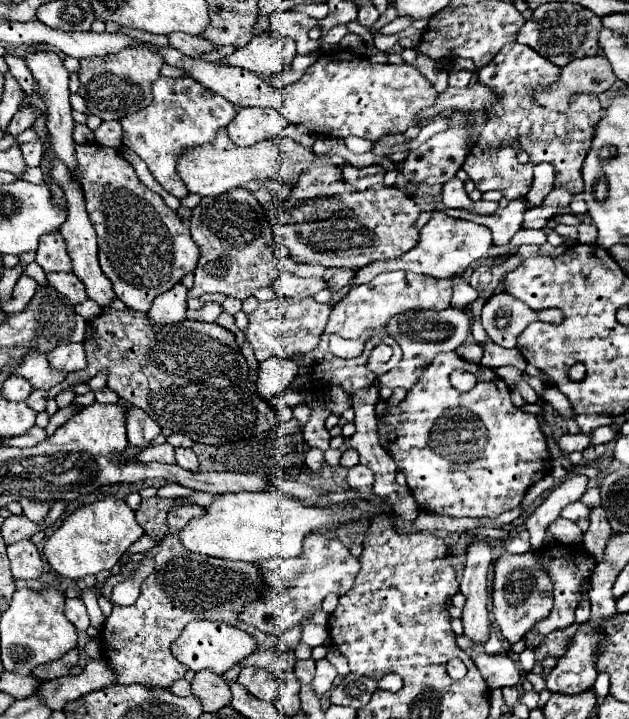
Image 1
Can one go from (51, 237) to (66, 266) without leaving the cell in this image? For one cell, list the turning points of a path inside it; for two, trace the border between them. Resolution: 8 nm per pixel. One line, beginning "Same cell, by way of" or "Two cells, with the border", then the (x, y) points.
Same cell, by way of (56, 261)

